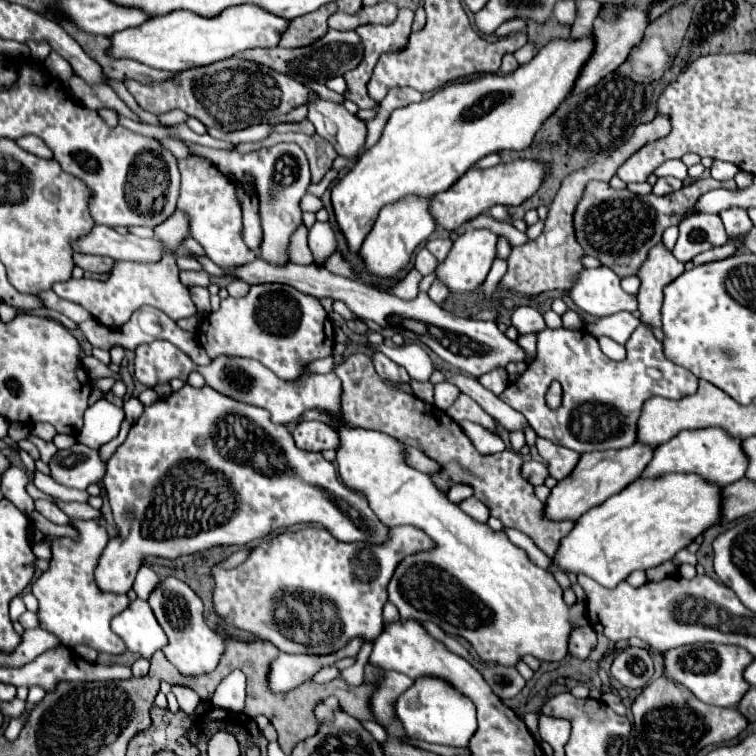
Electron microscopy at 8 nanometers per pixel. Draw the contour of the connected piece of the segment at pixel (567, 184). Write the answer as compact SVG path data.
M665 114L655 116L651 122L639 124L635 128L633 136L623 146L619 146L613 154L609 154L605 160L593 162L587 168L569 174L563 180L559 192L557 192L557 196L551 204L551 210L549 210L549 216L547 216L547 222L545 222L545 228L543 228L541 236L537 240L533 240L531 244L527 242L523 246L513 248L513 252L509 256L509 270L503 276L503 280L499 282L499 292L505 294L507 290L515 290L519 296L531 296L531 294L541 294L541 292L549 292L549 290L569 290L575 284L577 276L585 270L585 266L581 264L581 258L585 256L585 252L583 252L581 244L575 238L575 228L573 228L573 214L575 214L575 208L577 208L577 204L579 204L579 200L585 192L585 186L591 180L609 182L611 176L617 172L617 168L629 156L633 156L645 144L665 138L669 132L671 132L671 118L665 116Z

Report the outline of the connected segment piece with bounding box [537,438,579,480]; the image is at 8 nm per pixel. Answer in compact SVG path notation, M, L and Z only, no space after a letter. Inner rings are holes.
M537 438L537 450L541 454L541 458L547 462L549 466L549 474L555 478L555 480L561 480L565 476L571 474L571 470L575 468L575 464L579 462L579 454L569 450L569 448L563 448L551 440L545 440L545 438Z

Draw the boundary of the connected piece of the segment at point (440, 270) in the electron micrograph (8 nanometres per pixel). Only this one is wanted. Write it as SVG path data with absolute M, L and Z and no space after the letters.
M467 230L463 236L459 236L453 242L453 248L449 252L449 256L437 266L435 274L437 280L443 282L449 288L449 294L477 294L479 286L485 282L491 264L495 260L495 244L497 244L497 234L489 232L489 230Z

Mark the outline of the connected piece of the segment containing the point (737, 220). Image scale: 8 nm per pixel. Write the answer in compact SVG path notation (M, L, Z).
M731 208L731 210L721 212L719 216L721 216L723 224L725 224L729 242L733 242L737 248L743 248L745 246L743 238L753 228L753 224L751 224L751 220L747 216L747 210L743 210L743 208Z

